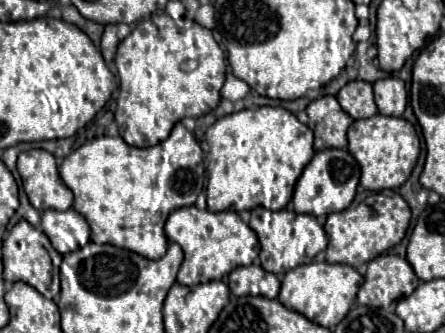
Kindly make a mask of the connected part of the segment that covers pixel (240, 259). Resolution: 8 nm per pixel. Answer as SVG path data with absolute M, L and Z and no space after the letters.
M196 206L178 208L168 216L164 234L170 242L180 244L180 248L184 250L184 262L178 272L178 282L184 286L196 286L210 280L222 280L234 268L250 266L260 252L256 234L232 210L210 212L210 210L198 210Z

